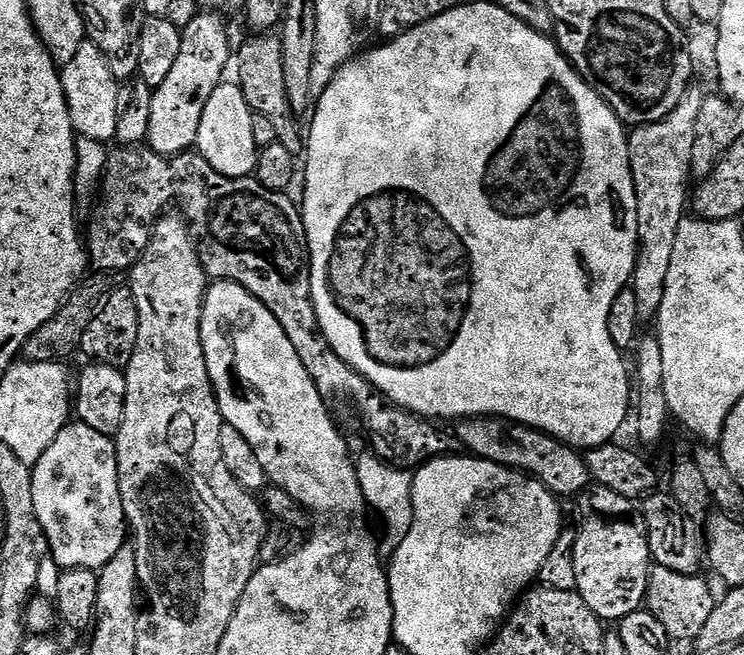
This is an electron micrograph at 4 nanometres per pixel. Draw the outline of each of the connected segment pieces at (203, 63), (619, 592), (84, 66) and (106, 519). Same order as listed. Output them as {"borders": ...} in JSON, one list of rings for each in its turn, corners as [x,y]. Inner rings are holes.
{"borders":[[[[216,10],[201,11],[190,22],[190,26],[182,29],[180,34],[180,49],[178,59],[170,70],[166,82],[158,86],[152,93],[152,107],[150,109],[150,130],[146,141],[147,147],[154,149],[159,156],[180,156],[182,153],[196,148],[198,130],[202,121],[202,112],[206,107],[216,87],[225,79],[224,67],[228,64],[228,59],[233,59],[234,44],[228,41],[228,28],[224,25],[225,17]]],[[[596,486],[579,497],[580,525],[574,528],[574,574],[576,591],[586,602],[586,606],[601,621],[619,622],[630,614],[641,611],[648,588],[649,571],[653,567],[651,548],[648,545],[648,531],[643,511],[633,501],[614,494],[614,490]]],[[[91,42],[78,46],[78,54],[63,64],[60,81],[66,94],[66,106],[70,110],[70,122],[77,137],[94,138],[105,145],[115,141],[120,117],[117,99],[122,84],[114,78],[114,74],[110,74],[110,66],[106,66],[102,50],[98,50],[98,46]]],[[[69,422],[31,473],[34,510],[48,539],[50,560],[60,570],[104,568],[126,546],[130,532],[118,490],[113,437],[98,434],[98,430],[90,430],[85,424]]]]}

